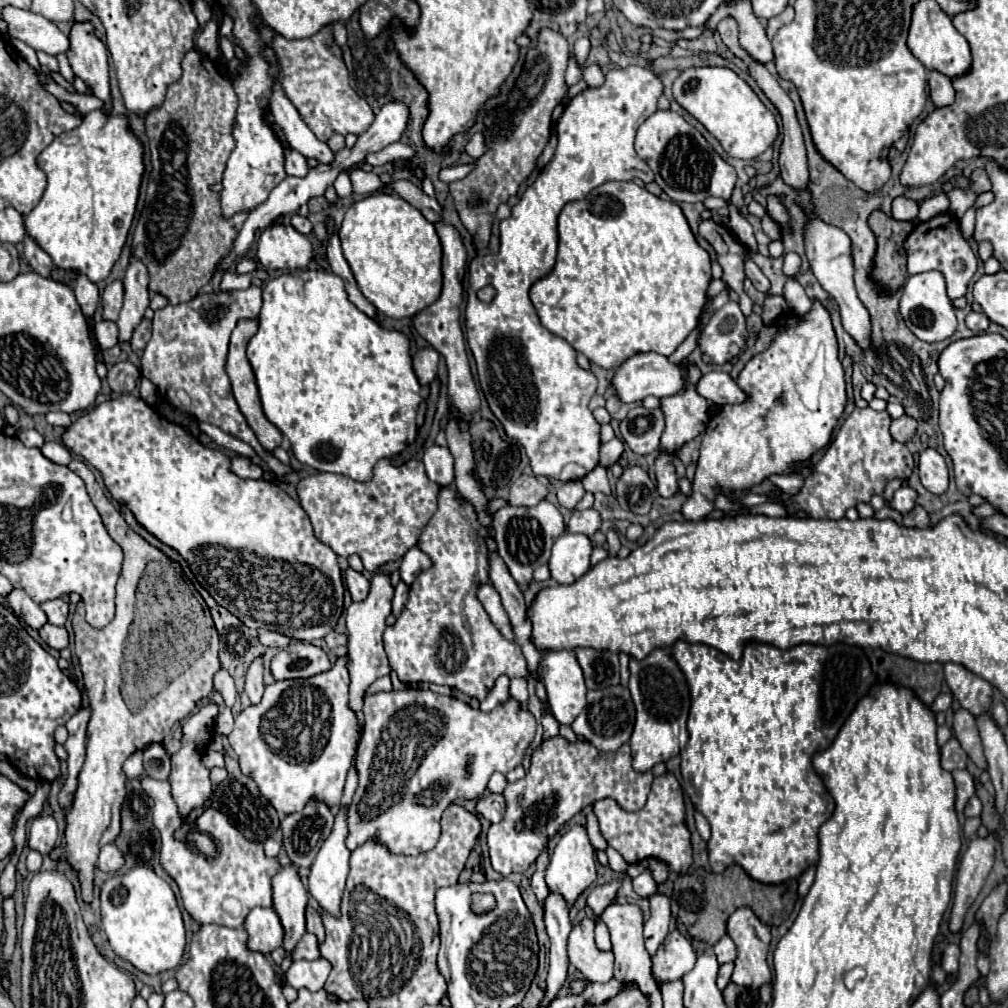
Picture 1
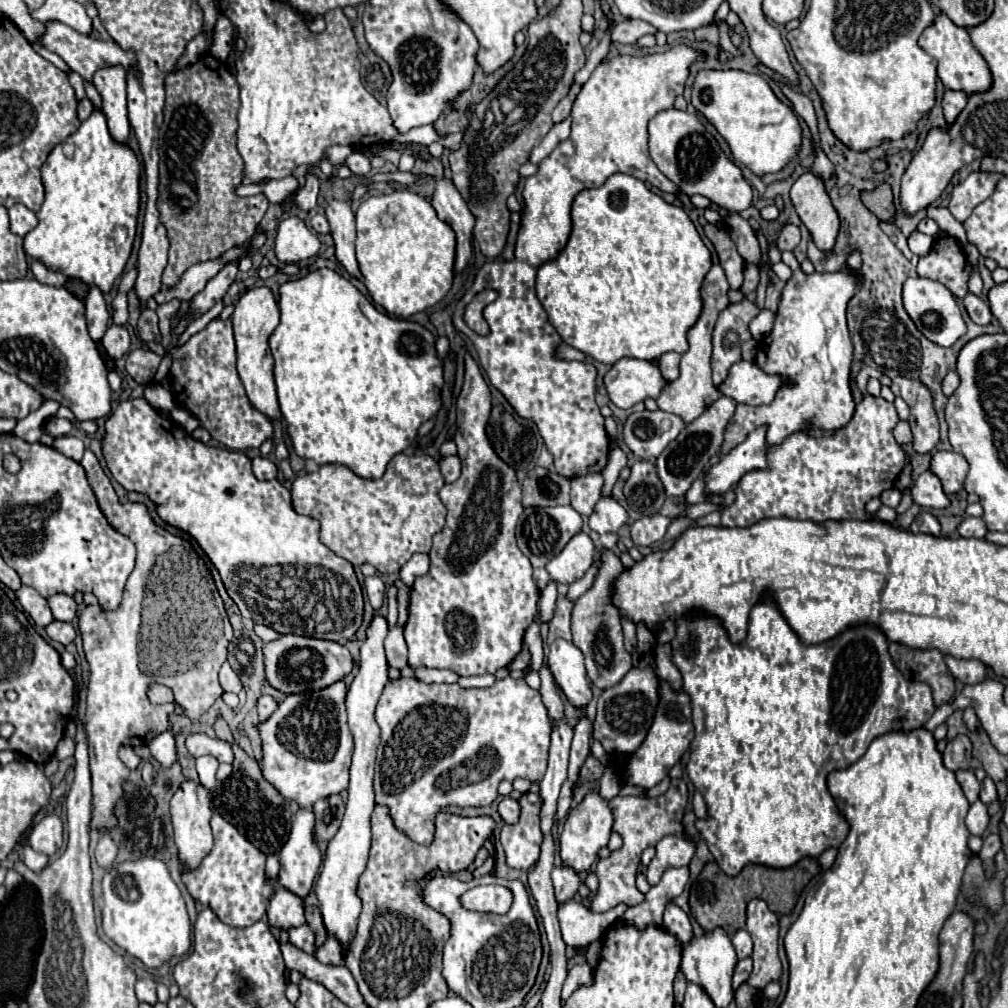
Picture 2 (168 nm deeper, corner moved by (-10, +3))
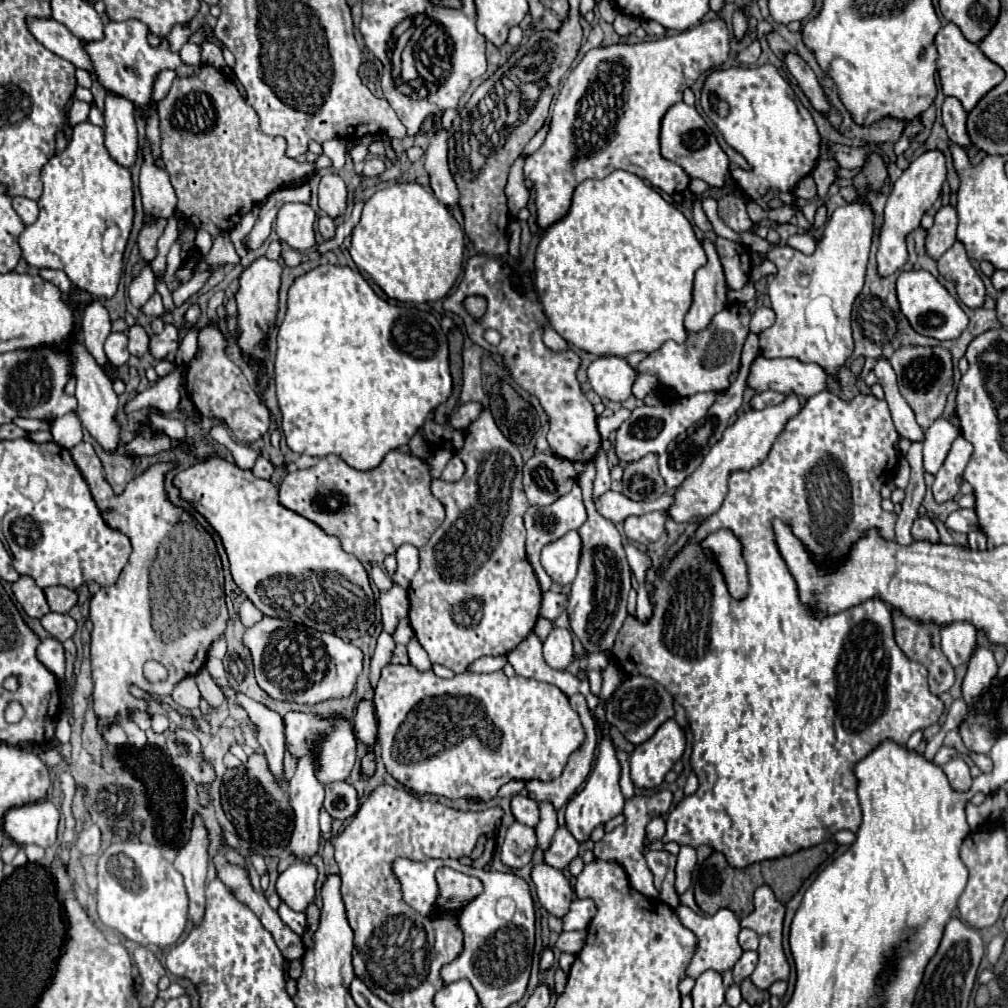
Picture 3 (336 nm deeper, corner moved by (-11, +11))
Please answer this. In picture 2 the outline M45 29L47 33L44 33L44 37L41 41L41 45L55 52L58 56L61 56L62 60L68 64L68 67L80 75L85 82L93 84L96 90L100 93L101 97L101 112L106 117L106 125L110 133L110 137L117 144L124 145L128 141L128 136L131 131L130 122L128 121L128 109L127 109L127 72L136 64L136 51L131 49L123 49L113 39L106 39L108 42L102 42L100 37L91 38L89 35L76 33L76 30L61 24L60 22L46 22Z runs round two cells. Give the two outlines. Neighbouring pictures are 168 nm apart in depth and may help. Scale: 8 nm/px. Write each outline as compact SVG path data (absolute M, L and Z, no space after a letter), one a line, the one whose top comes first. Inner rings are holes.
M46 22L44 37L41 45L61 56L62 60L68 64L68 67L80 75L85 82L93 84L93 76L98 70L103 70L111 66L121 66L125 72L128 72L136 64L136 51L123 49L113 39L106 39L108 42L102 42L100 37L91 38L89 35L76 33L76 30L61 24L60 22Z
M121 66L98 70L93 85L100 93L101 112L106 117L110 137L124 145L131 131L127 109L127 72Z

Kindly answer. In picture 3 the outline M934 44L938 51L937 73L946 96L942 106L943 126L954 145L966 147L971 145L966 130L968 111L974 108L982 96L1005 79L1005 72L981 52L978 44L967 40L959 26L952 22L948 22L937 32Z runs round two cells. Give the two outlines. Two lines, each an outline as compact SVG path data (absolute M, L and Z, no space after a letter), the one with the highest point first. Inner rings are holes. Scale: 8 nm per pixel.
M948 22L937 32L934 44L938 51L936 65L943 93L945 96L955 97L961 101L965 111L974 108L982 96L1005 79L1004 70L998 64L991 62L981 52L978 44L967 40L959 26L952 22Z
M946 96L942 106L943 126L949 139L954 145L966 147L971 145L966 130L966 116L968 111L962 106L961 101L955 97Z

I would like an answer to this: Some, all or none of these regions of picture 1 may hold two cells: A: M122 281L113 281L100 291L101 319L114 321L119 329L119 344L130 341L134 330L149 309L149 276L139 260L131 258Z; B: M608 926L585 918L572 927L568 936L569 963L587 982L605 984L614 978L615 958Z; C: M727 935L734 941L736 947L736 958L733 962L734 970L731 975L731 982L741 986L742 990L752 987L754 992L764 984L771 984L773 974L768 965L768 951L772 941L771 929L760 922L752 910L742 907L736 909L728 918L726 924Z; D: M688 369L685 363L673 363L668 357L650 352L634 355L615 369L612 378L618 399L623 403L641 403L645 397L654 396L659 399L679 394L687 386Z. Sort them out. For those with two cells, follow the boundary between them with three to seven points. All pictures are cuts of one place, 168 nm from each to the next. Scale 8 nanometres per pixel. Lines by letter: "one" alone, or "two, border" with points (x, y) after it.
A: two, border (122, 281), (123, 302), (115, 322)
B: two, border (595, 922), (595, 943), (603, 950), (610, 950)
C: one
D: one

